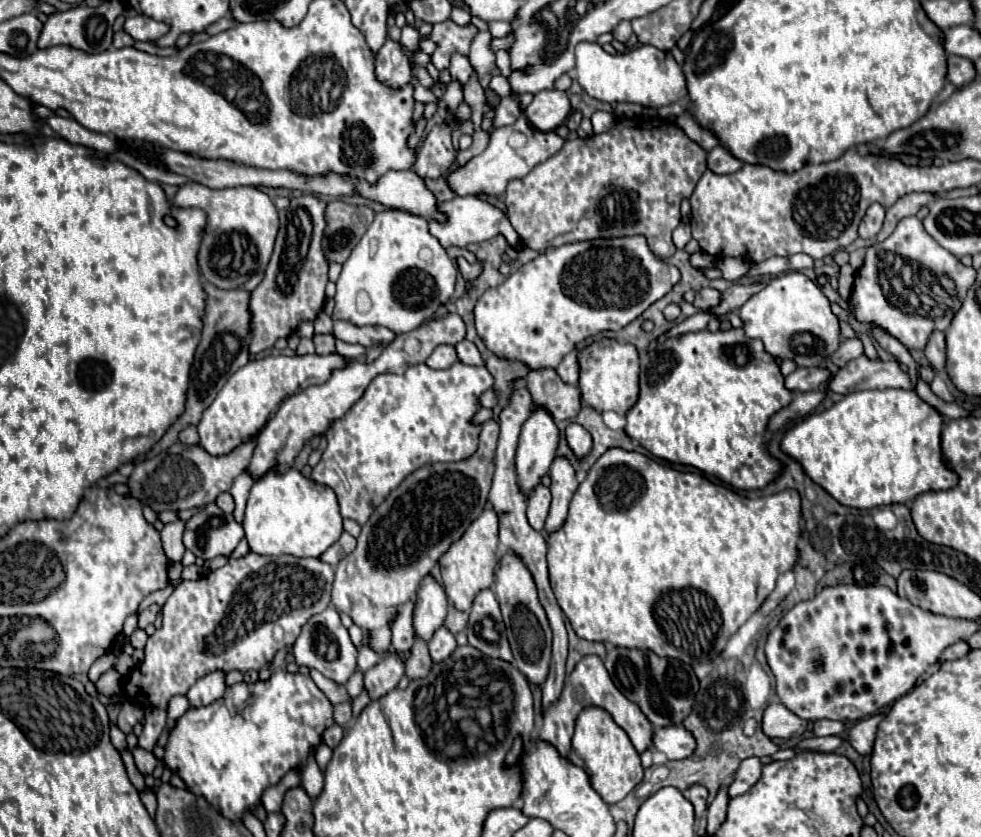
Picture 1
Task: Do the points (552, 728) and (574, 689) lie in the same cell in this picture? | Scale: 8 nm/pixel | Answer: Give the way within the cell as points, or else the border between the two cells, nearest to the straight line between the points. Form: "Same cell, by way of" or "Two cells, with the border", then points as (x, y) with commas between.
Same cell, by way of (548, 721)

